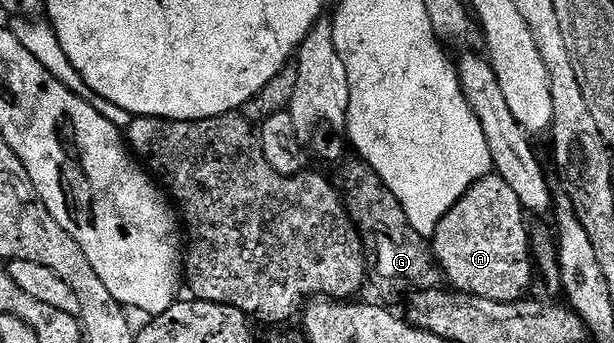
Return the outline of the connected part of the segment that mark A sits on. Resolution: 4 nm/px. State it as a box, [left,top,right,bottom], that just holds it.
[430,174,534,304]

